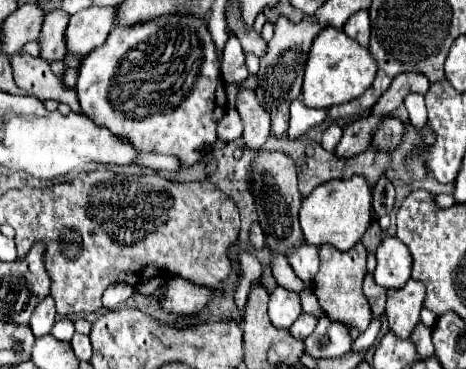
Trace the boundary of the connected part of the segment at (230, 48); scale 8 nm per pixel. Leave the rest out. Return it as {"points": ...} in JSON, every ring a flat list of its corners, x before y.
{"points":[[230,36,224,46,224,60,222,60,222,78,226,84,242,82,248,78,248,70,244,64,244,50,236,36]]}

